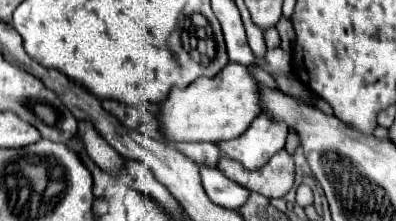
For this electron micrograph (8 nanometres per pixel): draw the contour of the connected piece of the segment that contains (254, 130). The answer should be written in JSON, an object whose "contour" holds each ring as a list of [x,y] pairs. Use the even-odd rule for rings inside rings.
{"contour":[[[260,115],[240,137],[222,141],[218,145],[230,159],[240,161],[246,169],[260,169],[274,153],[284,147],[286,135],[288,127],[284,123],[272,123]]]}

